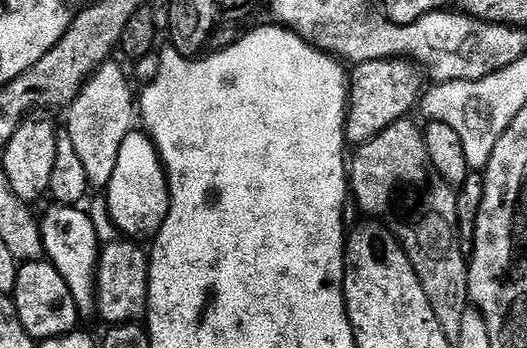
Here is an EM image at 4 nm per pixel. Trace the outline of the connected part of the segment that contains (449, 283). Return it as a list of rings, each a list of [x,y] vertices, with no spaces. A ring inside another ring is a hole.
[[[410,118],[397,120],[366,144],[357,145],[355,152],[358,153],[352,156],[348,168],[348,184],[353,199],[354,196],[358,199],[359,206],[366,214],[385,224],[398,239],[398,245],[406,252],[406,257],[412,262],[424,286],[424,294],[428,294],[428,302],[435,305],[443,317],[453,317],[453,304],[464,300],[463,294],[470,290],[468,260],[458,245],[458,192],[451,185],[445,184],[432,166],[428,150],[424,146],[423,129],[417,128],[412,121]]]

